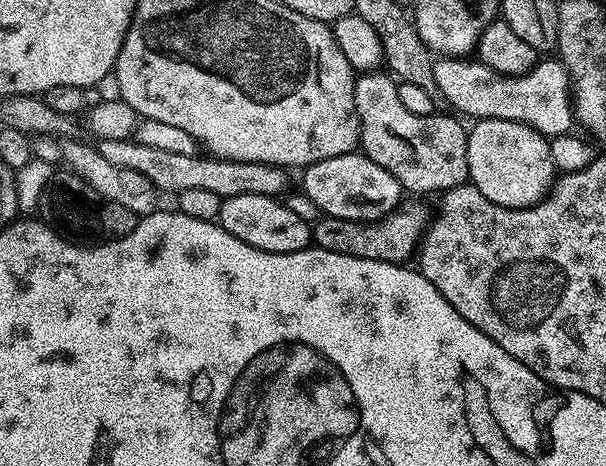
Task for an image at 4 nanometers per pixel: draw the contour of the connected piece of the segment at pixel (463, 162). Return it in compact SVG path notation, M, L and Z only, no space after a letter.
M370 71L362 73L355 80L355 111L361 124L360 152L370 157L383 171L391 171L395 179L401 184L402 190L413 193L434 193L440 195L446 189L454 189L456 185L464 185L469 181L467 167L467 139L466 126L456 121L458 118L444 117L441 111L434 111L431 115L414 115L403 107L399 100L398 82L388 72Z

